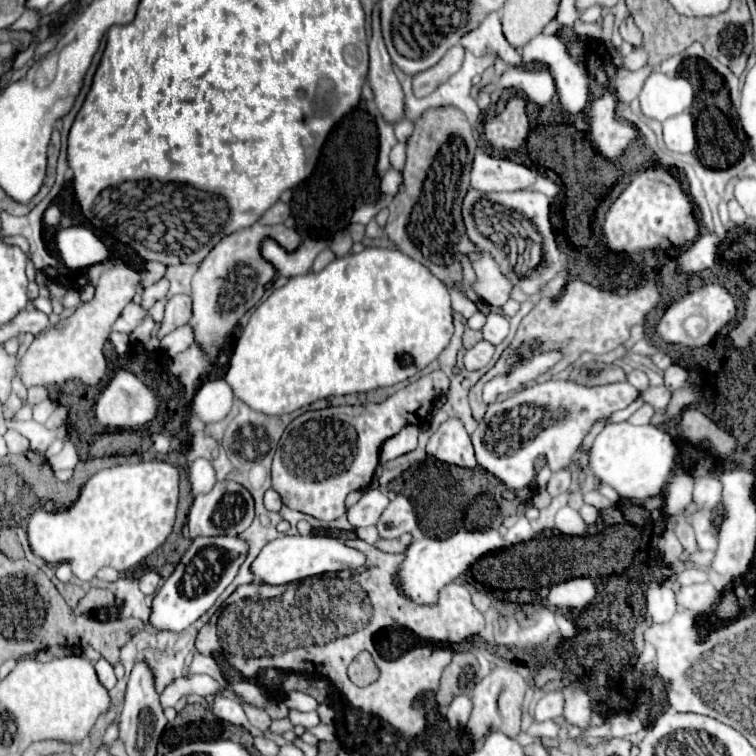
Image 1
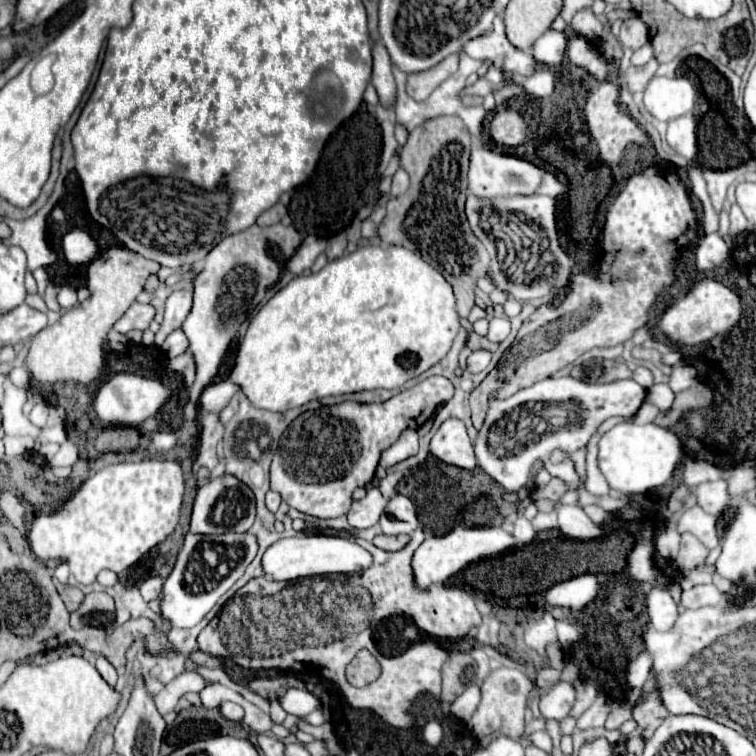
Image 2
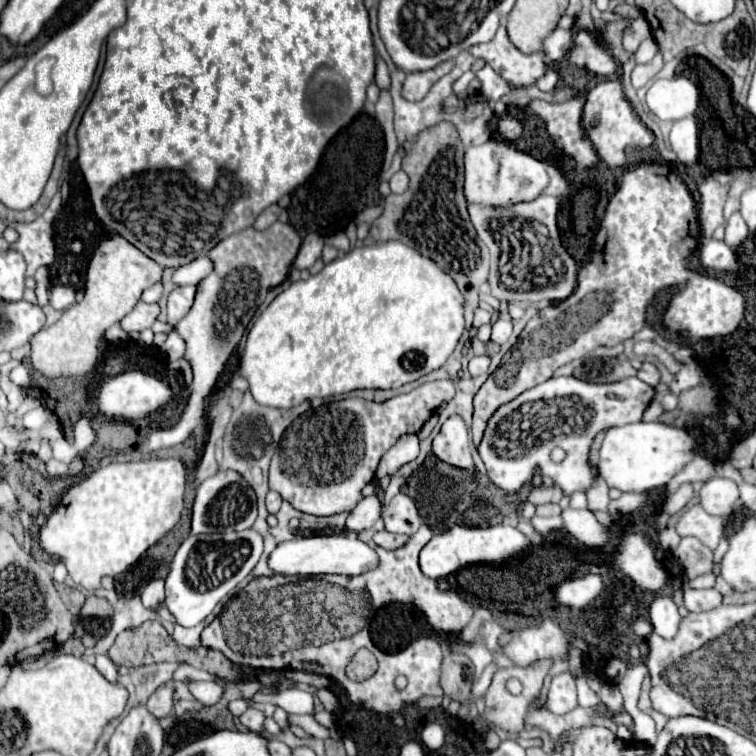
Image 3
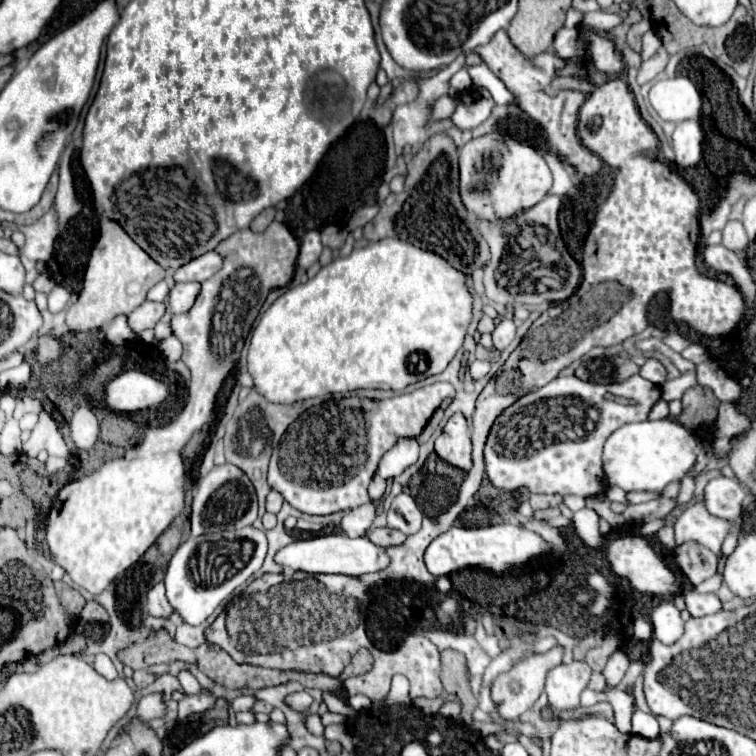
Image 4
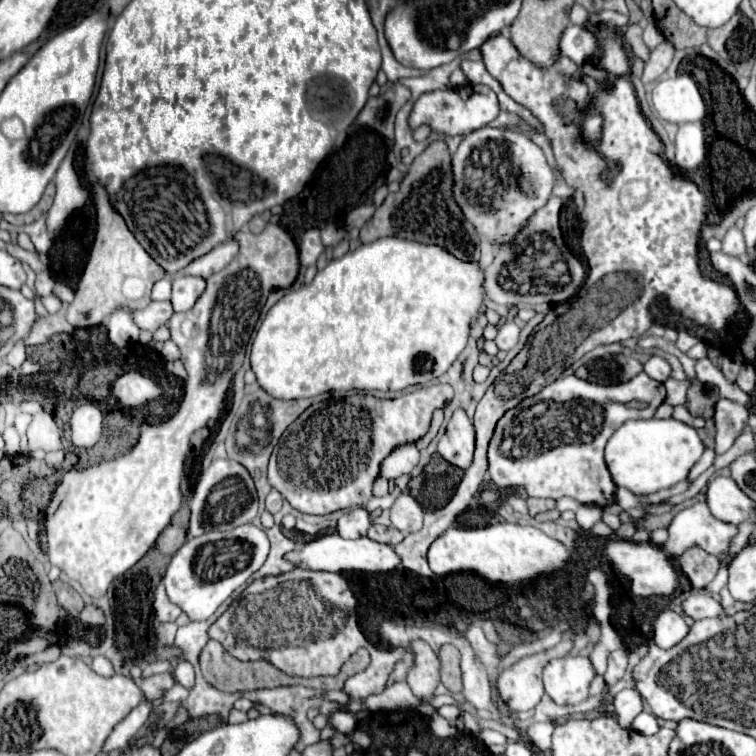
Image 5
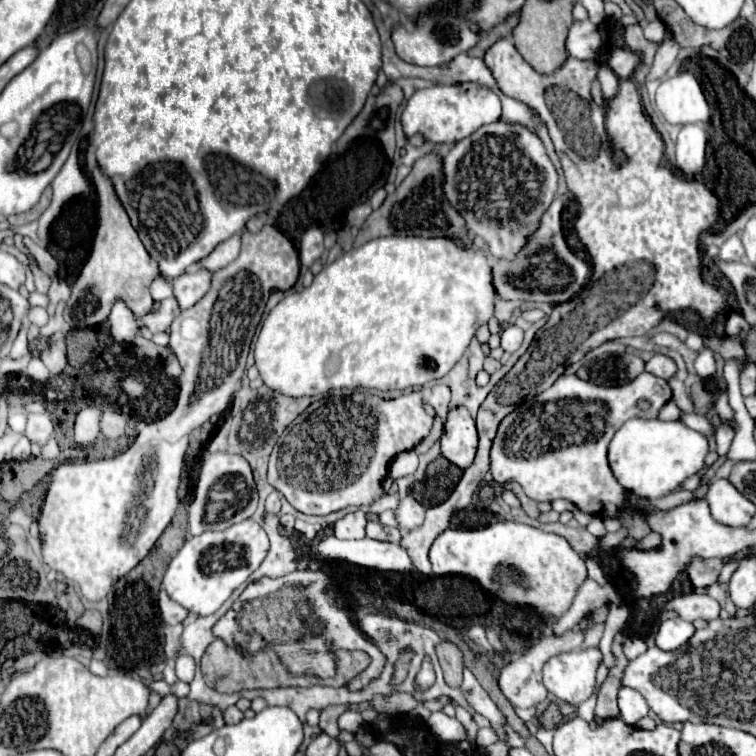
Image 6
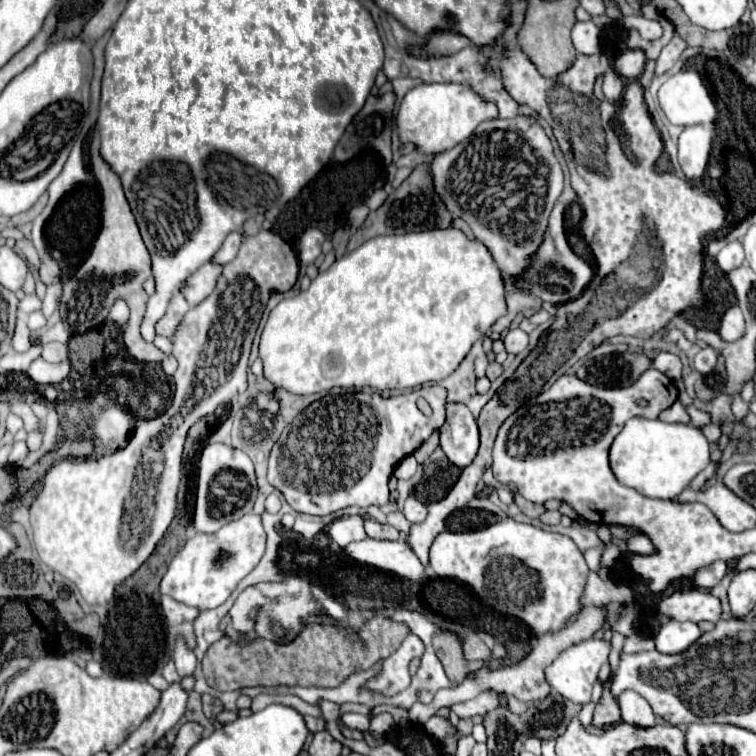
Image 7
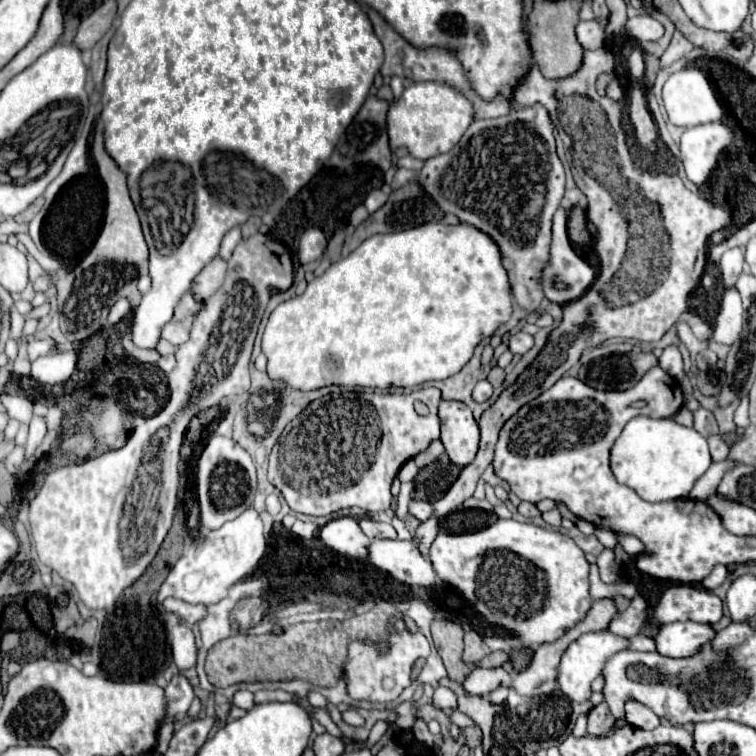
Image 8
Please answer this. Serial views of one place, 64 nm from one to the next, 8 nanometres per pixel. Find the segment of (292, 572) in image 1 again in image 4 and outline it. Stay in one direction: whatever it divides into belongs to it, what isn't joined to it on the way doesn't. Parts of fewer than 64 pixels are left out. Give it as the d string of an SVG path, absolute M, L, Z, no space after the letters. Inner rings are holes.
M344 534L330 536L314 536L310 540L296 540L284 548L280 548L274 560L288 570L302 570L310 574L346 574L346 576L362 576L368 572L378 572L388 566L388 556L384 548L372 544L368 538L348 538Z

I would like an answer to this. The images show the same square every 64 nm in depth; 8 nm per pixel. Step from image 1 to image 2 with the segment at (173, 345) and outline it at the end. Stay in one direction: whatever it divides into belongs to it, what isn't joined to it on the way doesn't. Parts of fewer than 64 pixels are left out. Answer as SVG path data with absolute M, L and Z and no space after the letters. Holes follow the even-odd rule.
M176 330L176 332L172 332L172 334L164 340L162 350L168 354L168 358L176 358L176 356L180 356L182 352L186 352L188 346L190 346L190 342L188 342L186 334L184 334L182 330Z

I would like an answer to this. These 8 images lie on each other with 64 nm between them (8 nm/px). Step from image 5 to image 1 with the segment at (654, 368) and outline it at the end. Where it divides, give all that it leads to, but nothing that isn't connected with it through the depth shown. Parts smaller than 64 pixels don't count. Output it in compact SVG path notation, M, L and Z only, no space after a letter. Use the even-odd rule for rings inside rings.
M632 370L626 380L628 380L632 386L636 386L638 392L642 392L642 390L648 388L648 376L646 376L642 370Z

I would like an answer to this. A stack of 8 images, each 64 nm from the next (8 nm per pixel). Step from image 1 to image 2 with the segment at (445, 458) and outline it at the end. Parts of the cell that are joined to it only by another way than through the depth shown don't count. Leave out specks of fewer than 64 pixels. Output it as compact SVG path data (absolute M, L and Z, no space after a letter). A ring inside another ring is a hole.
M448 418L430 440L430 452L446 464L472 470L476 466L472 440L458 418Z

